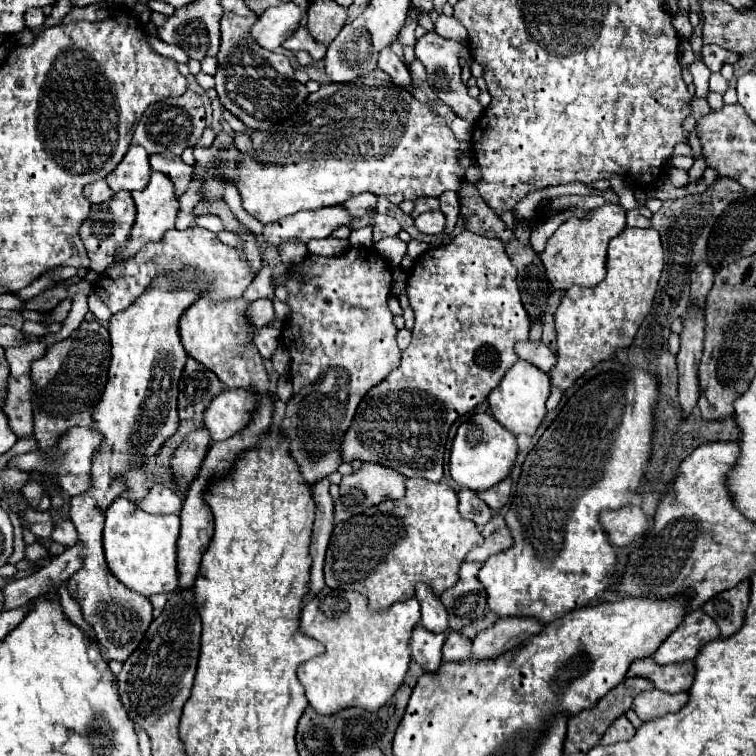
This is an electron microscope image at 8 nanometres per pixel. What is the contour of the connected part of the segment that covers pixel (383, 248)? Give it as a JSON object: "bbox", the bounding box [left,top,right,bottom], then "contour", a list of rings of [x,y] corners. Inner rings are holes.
{"bbox":[375,237,407,267],"contour":[[[399,237],[383,239],[375,243],[375,249],[383,255],[385,262],[391,261],[391,267],[399,266],[401,259],[407,255],[407,243],[403,243]]]}

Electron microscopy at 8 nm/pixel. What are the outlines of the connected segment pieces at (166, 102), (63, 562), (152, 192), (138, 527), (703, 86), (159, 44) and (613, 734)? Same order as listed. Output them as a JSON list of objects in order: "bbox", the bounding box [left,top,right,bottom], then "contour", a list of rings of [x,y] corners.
[{"bbox":[133,91,205,155],"contour":[[[185,91],[179,97],[169,97],[147,107],[139,125],[133,133],[133,145],[141,145],[147,153],[163,153],[169,151],[173,155],[181,155],[183,149],[193,147],[201,133],[205,131],[205,107],[197,93]]]},{"bbox":[3,547,81,611],"contour":[[[67,547],[63,555],[53,557],[49,565],[37,569],[25,579],[17,579],[3,587],[3,611],[17,609],[31,599],[47,593],[51,587],[59,587],[81,567],[81,547]]]},{"bbox":[115,171,179,263],"contour":[[[153,171],[149,185],[147,185],[143,191],[135,191],[135,193],[133,193],[133,199],[135,199],[135,205],[137,205],[137,221],[135,221],[135,225],[133,225],[127,251],[125,251],[121,257],[117,257],[115,263],[123,261],[123,259],[129,259],[129,257],[135,255],[135,251],[139,251],[143,245],[147,245],[147,243],[151,243],[151,241],[159,241],[165,231],[175,229],[173,223],[175,223],[175,217],[177,217],[177,213],[179,213],[179,199],[175,197],[175,185],[171,183],[171,179],[169,179],[167,175]]]},{"bbox":[103,497,179,597],"contour":[[[125,497],[105,511],[103,547],[109,569],[125,587],[145,597],[177,589],[177,539],[179,515],[149,515]]]},{"bbox":[687,61,711,97],"contour":[[[695,61],[695,63],[691,63],[687,69],[691,71],[693,83],[695,83],[695,87],[697,87],[695,97],[705,97],[707,91],[709,91],[709,75],[711,75],[711,71],[703,65],[703,61]]]},{"bbox":[145,35,189,64],"contour":[[[145,35],[145,37],[147,37],[150,47],[158,54],[164,57],[172,58],[182,64],[187,64],[187,61],[189,61],[189,57],[183,49],[181,49],[181,47],[167,44],[161,41],[157,36]]]},{"bbox":[601,717,635,745],"contour":[[[619,717],[619,721],[615,721],[609,731],[603,735],[601,745],[613,745],[619,741],[629,741],[635,735],[635,727],[627,721],[627,717]]]}]

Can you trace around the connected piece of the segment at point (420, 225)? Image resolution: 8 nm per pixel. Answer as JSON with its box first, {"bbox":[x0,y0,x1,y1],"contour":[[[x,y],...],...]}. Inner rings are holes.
{"bbox":[415,209,445,235],"contour":[[[435,209],[435,211],[425,211],[415,219],[415,225],[421,233],[429,233],[429,235],[439,235],[445,227],[445,215]]]}

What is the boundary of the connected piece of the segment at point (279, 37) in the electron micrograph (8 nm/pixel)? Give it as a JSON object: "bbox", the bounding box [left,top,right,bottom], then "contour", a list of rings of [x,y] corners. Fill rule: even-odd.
{"bbox":[251,3,301,51],"contour":[[[281,3],[269,7],[251,27],[251,39],[263,49],[275,51],[300,27],[301,9],[295,3]]]}

